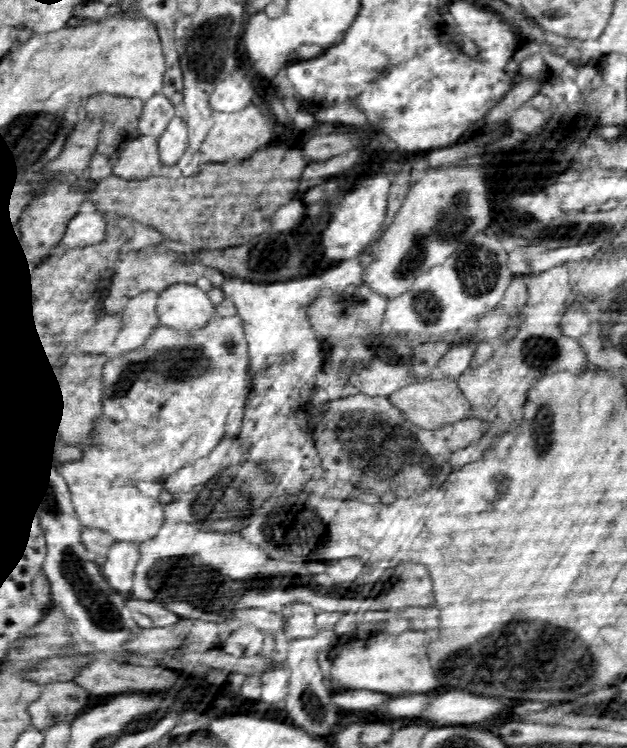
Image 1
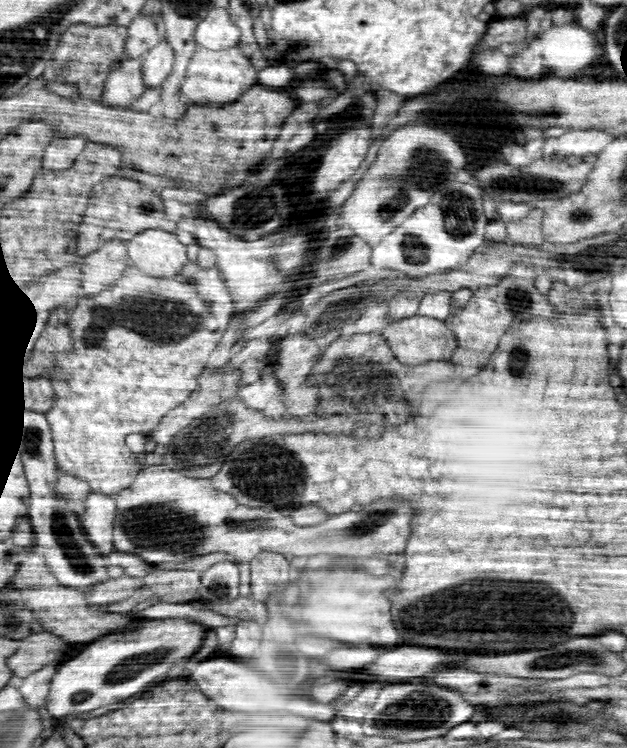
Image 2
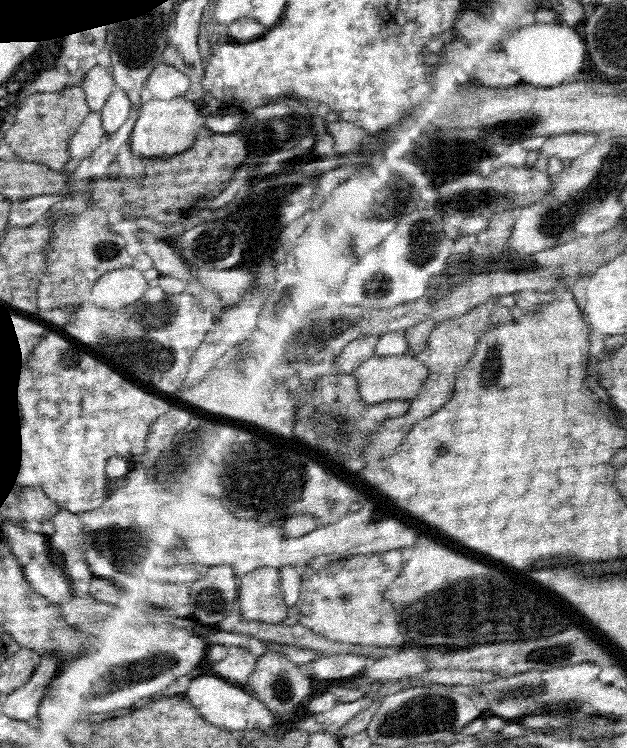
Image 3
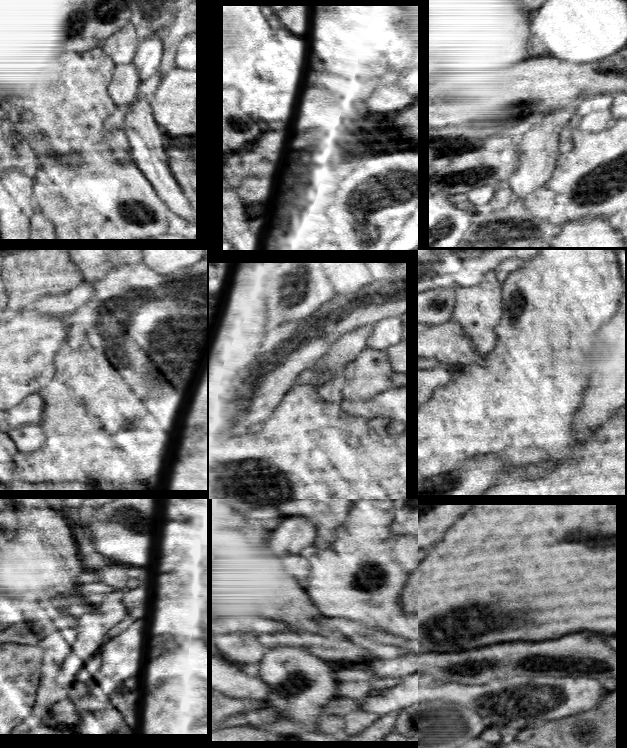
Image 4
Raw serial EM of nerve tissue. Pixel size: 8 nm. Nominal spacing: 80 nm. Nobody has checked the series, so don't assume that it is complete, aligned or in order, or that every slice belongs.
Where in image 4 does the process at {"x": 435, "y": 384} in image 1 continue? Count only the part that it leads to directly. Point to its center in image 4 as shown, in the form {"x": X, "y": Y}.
{"x": 448, "y": 342}

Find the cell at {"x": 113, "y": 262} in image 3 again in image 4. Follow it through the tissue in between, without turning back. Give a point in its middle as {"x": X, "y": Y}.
{"x": 96, "y": 211}

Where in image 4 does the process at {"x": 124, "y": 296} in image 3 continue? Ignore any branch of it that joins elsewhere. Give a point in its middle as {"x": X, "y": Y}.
{"x": 174, "y": 255}

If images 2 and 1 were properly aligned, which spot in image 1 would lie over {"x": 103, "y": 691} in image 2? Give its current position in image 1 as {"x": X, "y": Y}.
{"x": 126, "y": 738}

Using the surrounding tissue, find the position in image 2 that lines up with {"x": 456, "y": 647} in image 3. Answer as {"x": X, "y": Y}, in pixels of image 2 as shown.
{"x": 448, "y": 651}

